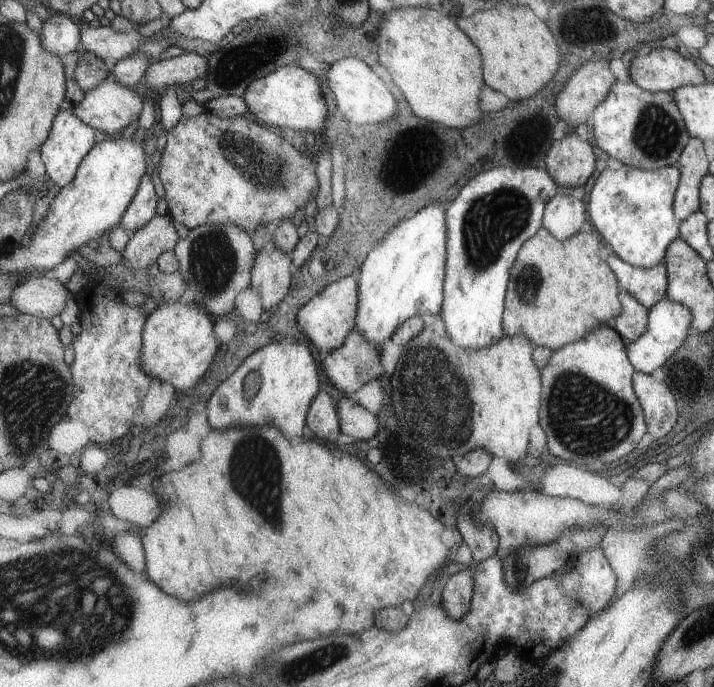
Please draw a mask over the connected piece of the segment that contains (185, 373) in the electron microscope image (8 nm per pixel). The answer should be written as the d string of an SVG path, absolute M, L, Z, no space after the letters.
M178 302L159 305L146 316L142 328L142 368L152 381L167 382L174 392L189 390L196 384L217 350L211 318L195 307L195 304L180 305Z

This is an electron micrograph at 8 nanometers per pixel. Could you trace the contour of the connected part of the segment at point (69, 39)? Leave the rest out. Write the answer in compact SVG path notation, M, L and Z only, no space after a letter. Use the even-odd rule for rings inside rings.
M52 12L49 18L42 22L42 47L56 57L79 49L80 27L77 22L71 20L71 16Z

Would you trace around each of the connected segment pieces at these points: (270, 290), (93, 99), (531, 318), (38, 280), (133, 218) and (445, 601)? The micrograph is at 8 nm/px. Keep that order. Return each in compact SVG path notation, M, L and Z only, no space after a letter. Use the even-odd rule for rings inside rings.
M273 240L258 252L250 271L249 286L257 290L263 312L271 312L287 294L291 284L291 264L289 253L278 249Z
M109 74L95 88L84 93L83 99L77 106L69 104L65 99L61 103L63 103L63 108L71 111L85 124L91 125L91 128L104 132L106 137L119 136L125 126L137 121L139 112L141 112L141 104L143 104L141 98L133 90L117 84Z
M542 226L530 236L517 251L506 284L505 310L502 311L503 335L523 335L533 344L547 347L555 352L566 344L578 341L598 324L609 323L619 316L622 304L617 300L617 281L613 269L597 254L599 240L593 234L581 231L565 240L558 241Z
M31 275L21 280L7 297L19 313L49 320L59 315L70 296L65 285L56 279Z
M147 173L142 176L134 198L130 200L129 206L123 211L122 218L118 220L118 225L124 230L135 232L141 227L145 227L155 215L158 196L155 194L156 191L149 175Z
M469 568L445 578L439 604L455 620L465 616L469 610L470 598L474 594L473 584L473 569Z

